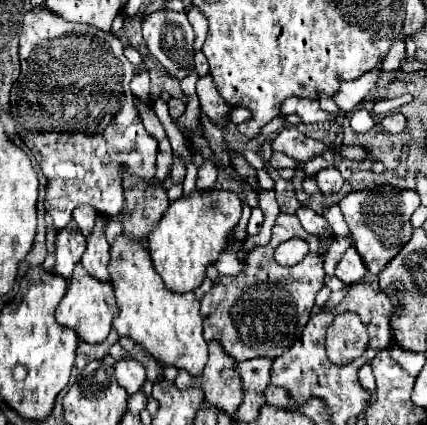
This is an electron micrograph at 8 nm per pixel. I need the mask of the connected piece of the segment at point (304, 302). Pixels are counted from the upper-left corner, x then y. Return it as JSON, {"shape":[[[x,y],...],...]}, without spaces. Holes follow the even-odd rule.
{"shape":[[[280,212],[276,218],[276,224],[272,228],[272,240],[266,246],[256,246],[252,250],[248,250],[244,254],[244,270],[236,276],[224,276],[220,274],[218,280],[212,282],[210,292],[206,292],[206,296],[200,300],[202,308],[200,314],[204,318],[204,338],[206,340],[220,340],[224,350],[238,362],[242,360],[250,360],[250,358],[258,358],[258,356],[268,356],[270,360],[274,360],[276,356],[284,354],[288,348],[292,348],[292,344],[298,340],[300,332],[304,330],[304,326],[310,320],[310,310],[314,306],[314,296],[316,292],[324,286],[324,262],[322,262],[322,254],[320,254],[320,238],[314,234],[308,234],[302,224],[296,224],[296,216],[292,214],[284,214]],[[290,238],[304,238],[310,244],[310,252],[308,256],[298,262],[296,266],[280,266],[274,260],[274,250],[290,240]]]}

